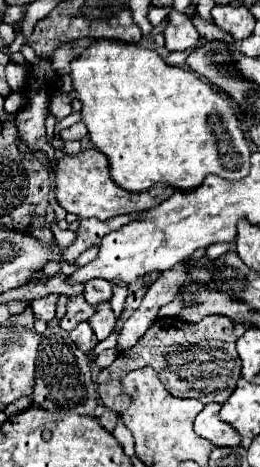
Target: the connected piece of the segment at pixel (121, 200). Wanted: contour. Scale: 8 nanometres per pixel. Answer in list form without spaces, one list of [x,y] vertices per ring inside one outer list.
[[[83,150],[75,156],[63,156],[55,166],[55,198],[57,202],[71,214],[79,218],[97,218],[97,220],[109,220],[119,214],[133,214],[133,212],[145,212],[149,208],[159,206],[165,202],[173,190],[169,186],[157,186],[149,192],[141,194],[129,194],[127,190],[119,190],[119,186],[109,176],[109,162],[105,154],[99,150]]]

